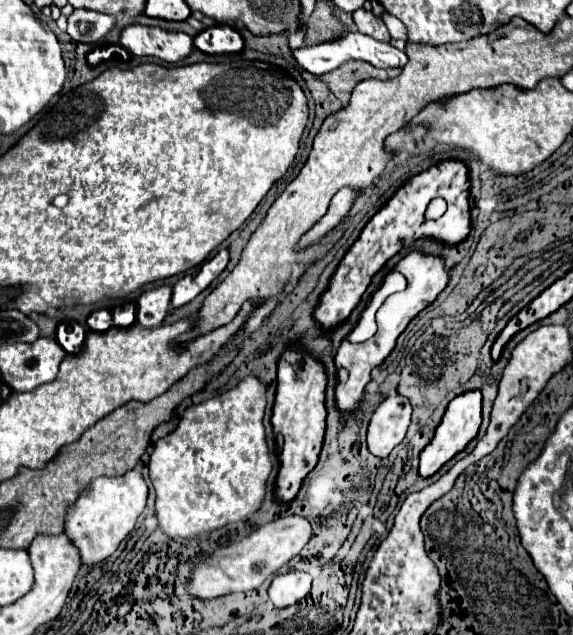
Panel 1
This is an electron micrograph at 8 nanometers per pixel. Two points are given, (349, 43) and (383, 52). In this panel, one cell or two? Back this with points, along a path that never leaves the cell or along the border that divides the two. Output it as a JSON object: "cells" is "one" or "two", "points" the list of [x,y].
{"cells":"one","points":[[359,54],[377,44]]}

